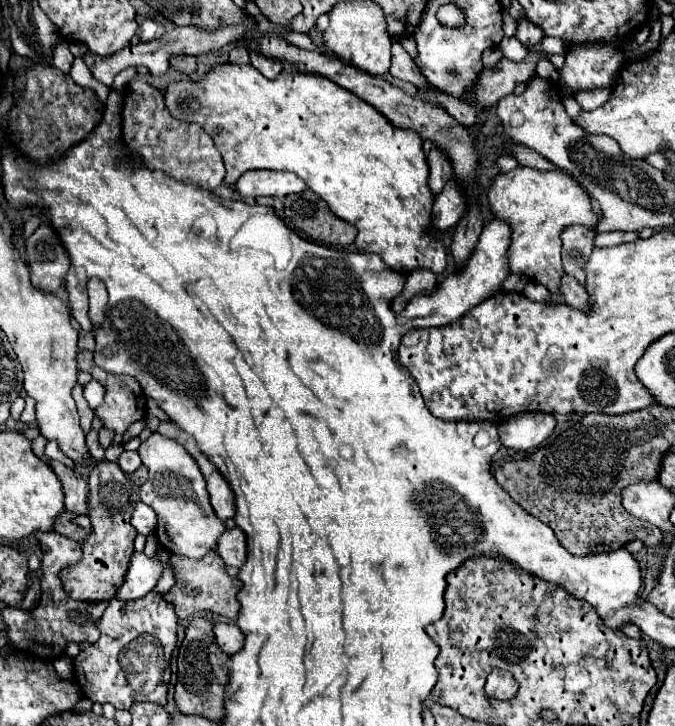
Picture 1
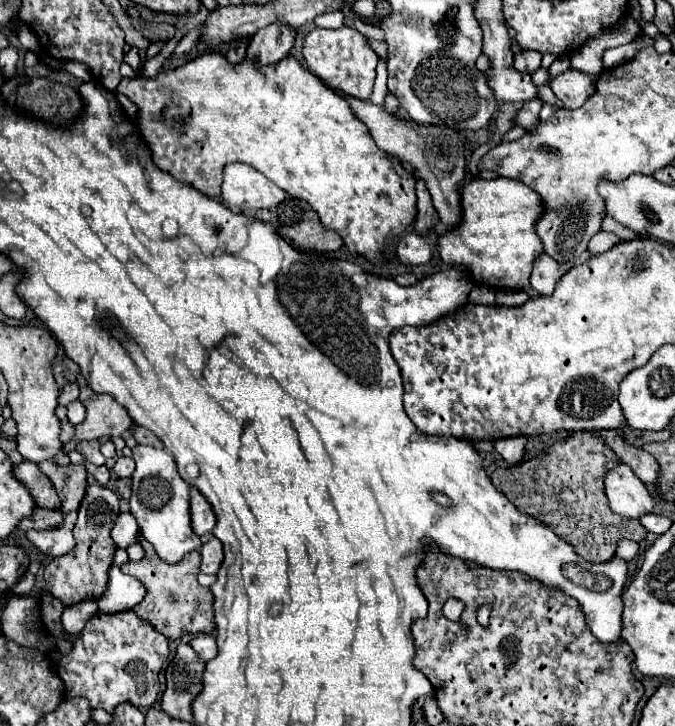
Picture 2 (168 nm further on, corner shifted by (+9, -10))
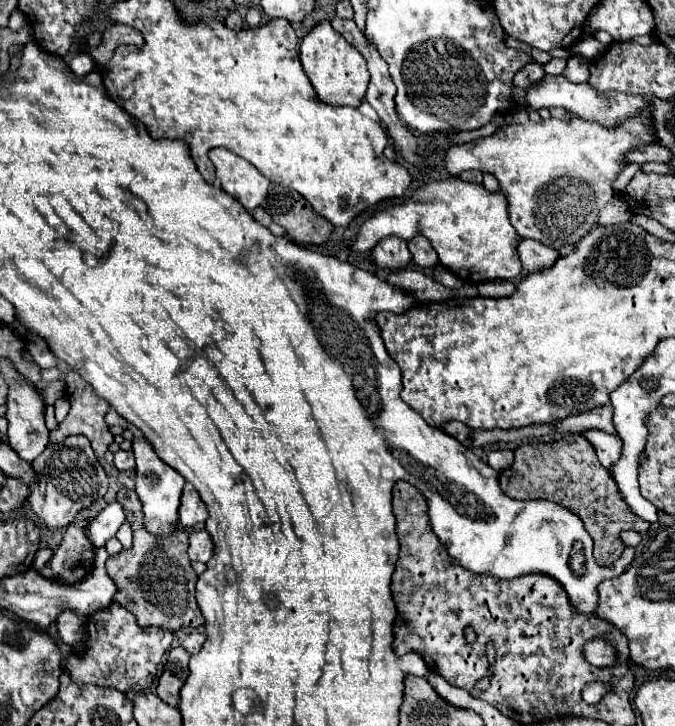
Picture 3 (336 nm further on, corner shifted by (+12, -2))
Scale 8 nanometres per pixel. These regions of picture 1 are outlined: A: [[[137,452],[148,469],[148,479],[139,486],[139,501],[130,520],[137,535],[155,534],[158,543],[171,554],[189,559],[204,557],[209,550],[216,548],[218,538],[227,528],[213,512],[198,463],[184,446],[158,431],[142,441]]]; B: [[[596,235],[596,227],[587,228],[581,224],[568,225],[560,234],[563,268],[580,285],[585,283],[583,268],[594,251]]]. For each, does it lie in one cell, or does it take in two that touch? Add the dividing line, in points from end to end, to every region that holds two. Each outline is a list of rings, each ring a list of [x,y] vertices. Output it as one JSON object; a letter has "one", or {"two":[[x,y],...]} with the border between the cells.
{"A":{"two":[[139,501],[143,501],[155,514],[155,533]]},"B":"one"}

